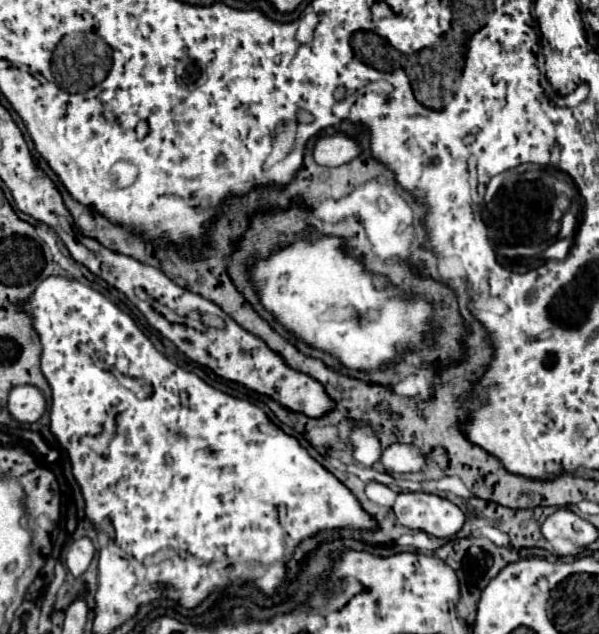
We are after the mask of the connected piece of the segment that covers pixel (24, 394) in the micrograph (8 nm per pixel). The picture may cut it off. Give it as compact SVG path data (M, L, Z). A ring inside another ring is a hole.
M25 384L25 386L17 386L17 388L11 390L7 408L9 408L9 412L15 420L31 424L31 422L37 422L43 416L45 408L47 408L47 402L41 396L39 388L33 388L31 384Z

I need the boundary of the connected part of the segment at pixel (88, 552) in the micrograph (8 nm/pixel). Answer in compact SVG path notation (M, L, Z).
M81 538L81 540L73 540L71 546L67 548L67 556L65 556L65 564L69 568L69 572L73 576L81 576L89 562L93 560L95 554L95 546L91 542L91 538Z

